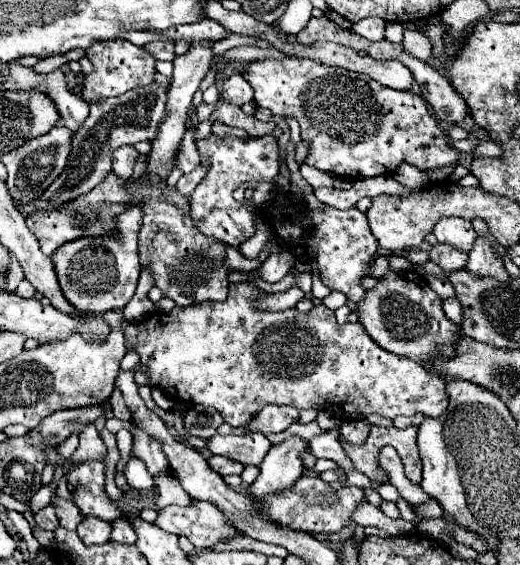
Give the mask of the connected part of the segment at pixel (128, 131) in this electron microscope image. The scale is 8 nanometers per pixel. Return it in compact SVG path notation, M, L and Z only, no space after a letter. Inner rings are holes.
M156 81L138 89L132 89L120 97L110 99L98 99L90 103L90 117L84 121L84 125L76 131L72 137L72 149L68 155L66 169L60 173L60 177L44 191L42 199L28 205L16 205L20 213L30 215L38 209L52 209L60 207L60 203L68 203L68 199L76 199L78 195L84 195L86 191L92 191L104 175L112 169L112 151L126 143L138 143L138 141L152 141L156 139L160 123L166 119L166 93L170 85L158 85Z

